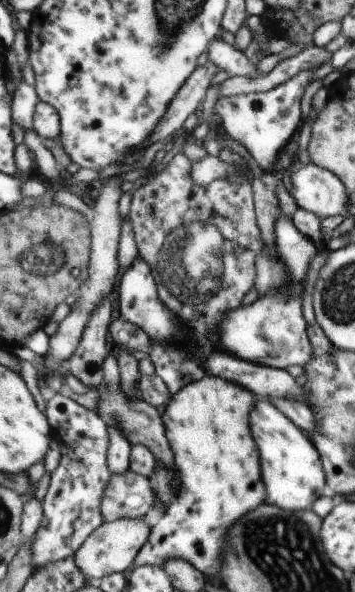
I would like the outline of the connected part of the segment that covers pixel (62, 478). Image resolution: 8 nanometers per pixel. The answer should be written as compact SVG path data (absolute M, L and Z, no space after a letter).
M55 394L46 403L46 409L61 458L51 474L47 493L42 500L44 521L32 545L35 571L46 567L48 563L74 557L86 543L86 539L104 523L100 504L112 476L108 469L110 435L107 422L95 411L88 410L60 394Z

